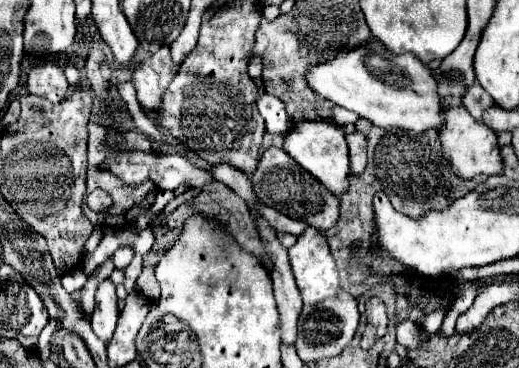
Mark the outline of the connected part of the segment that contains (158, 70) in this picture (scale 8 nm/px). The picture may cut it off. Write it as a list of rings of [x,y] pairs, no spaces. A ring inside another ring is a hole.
[[[162,46],[132,74],[140,106],[148,112],[160,110],[160,98],[174,76],[176,66],[172,62],[170,47]]]

